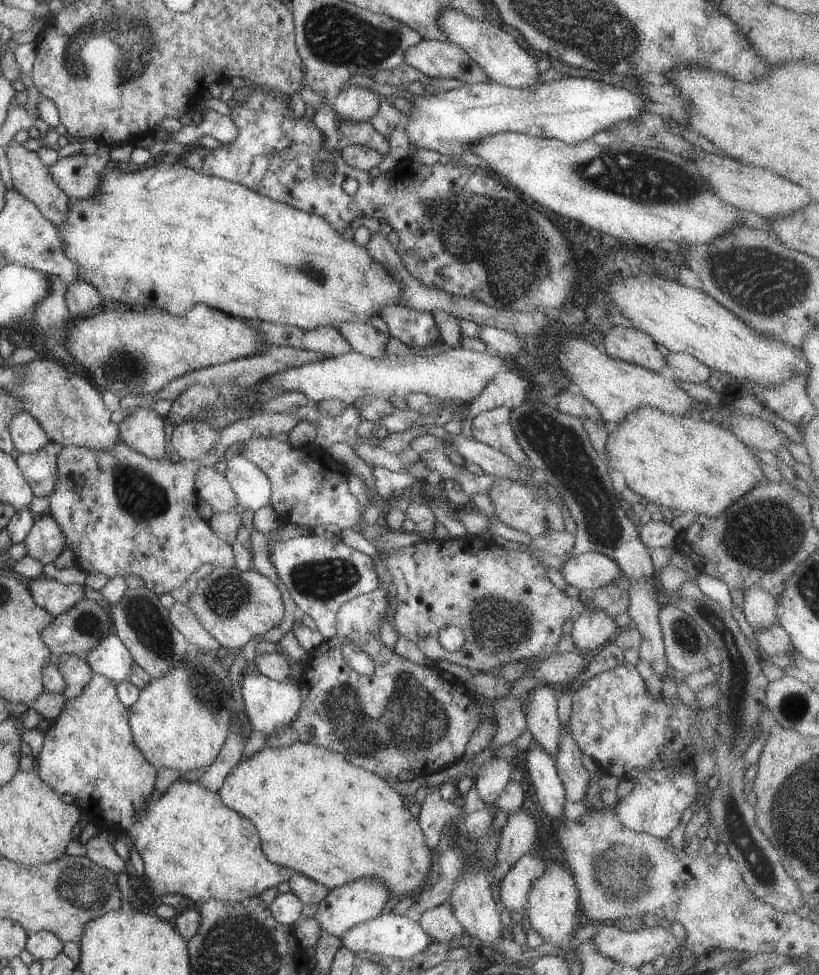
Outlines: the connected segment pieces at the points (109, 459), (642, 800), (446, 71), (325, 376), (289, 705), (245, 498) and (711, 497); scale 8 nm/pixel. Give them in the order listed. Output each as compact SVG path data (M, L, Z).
M261 413L247 418L239 419L225 428L222 428L218 432L218 439L209 447L209 450L202 456L201 459L195 459L190 461L183 461L180 459L150 459L140 452L130 449L123 441L117 441L110 449L88 449L85 447L76 447L69 445L63 447L56 458L56 481L53 490L46 496L48 498L48 514L51 515L55 522L61 527L65 537L66 548L74 553L74 559L76 560L77 567L83 570L87 574L95 574L101 572L111 578L113 576L122 576L125 578L129 574L138 574L145 584L145 588L154 592L158 597L164 592L170 592L172 588L183 586L183 582L189 578L189 574L196 570L203 563L210 563L214 567L235 567L233 563L233 553L231 553L231 547L220 541L208 527L207 521L204 521L202 517L197 514L196 497L197 490L194 488L194 479L196 478L197 471L200 467L211 466L214 462L219 461L221 456L225 454L225 450L228 446L231 446L233 442L243 443L247 439L255 438L271 438L275 437L280 432L288 433L293 426L300 422L295 415L285 413Z
M623 662L614 668L607 671L593 675L589 680L585 680L580 683L575 683L574 694L571 698L571 711L569 715L568 726L570 728L572 737L575 739L579 750L589 756L593 761L597 762L597 766L600 771L605 775L616 776L619 780L629 780L633 782L633 789L627 796L617 802L614 810L618 816L620 823L629 831L645 833L658 839L667 839L669 832L677 826L679 818L681 818L681 812L685 808L694 805L697 800L697 782L702 779L700 773L696 771L693 766L693 758L697 756L699 750L707 750L711 755L711 750L716 743L716 727L718 726L718 708L715 705L711 705L710 708L690 709L681 701L665 700L661 693L659 695L651 696L646 691L644 680L639 676L637 669L631 664Z
M421 39L405 49L403 63L421 72L428 80L455 78L464 83L488 80L482 68L465 51L447 41Z
M450 347L447 351L429 356L383 354L368 357L350 350L336 357L329 356L322 361L270 374L260 379L259 383L269 383L275 392L298 390L316 403L323 399L339 398L349 405L355 404L363 396L387 399L389 396L404 398L407 393L423 393L442 401L457 399L468 404L497 372L503 370L509 370L507 359L462 347Z
M257 669L241 676L240 690L244 702L244 713L251 730L263 732L265 738L270 732L285 726L297 714L300 705L298 685L290 685L263 676Z
M239 454L226 461L224 477L233 489L236 504L243 510L254 512L269 502L270 482L267 475L244 456Z
M639 407L628 412L612 426L605 441L607 465L620 472L627 487L649 502L673 510L694 510L709 518L717 516L734 500L743 496L753 485L766 480L759 462L741 441L717 423L695 419L693 416L666 415L651 407Z

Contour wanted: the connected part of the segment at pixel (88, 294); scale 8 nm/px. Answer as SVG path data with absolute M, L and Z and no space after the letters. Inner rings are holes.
M75 281L68 285L64 294L69 318L87 316L103 299L97 289L85 281Z

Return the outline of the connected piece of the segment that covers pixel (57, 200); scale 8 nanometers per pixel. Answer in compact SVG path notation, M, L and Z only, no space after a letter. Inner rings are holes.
M10 139L4 148L12 176L12 188L28 198L40 210L40 213L55 228L58 228L68 211L68 196L63 194L52 181L47 167L39 160L36 151L25 149L21 143L16 143L13 139Z

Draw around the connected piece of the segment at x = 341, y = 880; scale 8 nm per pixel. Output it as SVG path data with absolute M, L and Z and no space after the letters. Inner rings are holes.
M293 741L292 745L287 745L279 749L264 747L261 751L254 753L250 758L243 759L242 761L239 760L229 771L229 774L224 776L217 793L220 796L221 802L227 808L237 811L241 816L249 819L250 823L253 823L253 826L257 829L258 837L260 838L260 847L263 856L265 856L270 863L302 874L314 880L314 882L326 886L329 890L363 877L375 877L385 883L390 898L401 894L404 894L404 897L406 897L412 892L416 892L413 900L416 901L418 899L418 888L423 884L425 873L430 869L429 857L432 850L425 844L424 836L422 830L419 828L417 818L411 816L407 811L408 808L403 806L404 800L402 796L398 792L395 792L394 788L391 788L391 784L388 784L385 779L378 777L372 772L349 764L341 753L328 751L326 748L303 743L301 741Z

